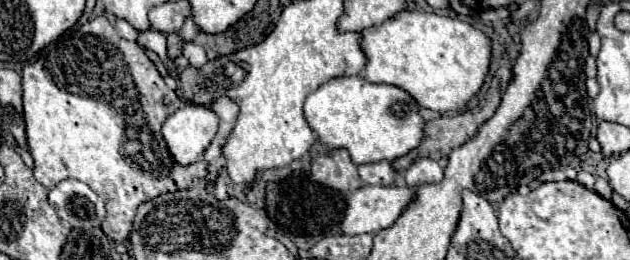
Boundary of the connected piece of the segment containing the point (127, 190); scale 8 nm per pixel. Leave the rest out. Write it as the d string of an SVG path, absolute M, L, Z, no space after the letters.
M96 17L88 23L84 23L82 27L78 29L68 29L66 33L62 33L54 43L46 45L32 61L28 61L22 69L22 89L24 89L24 123L26 123L26 141L28 141L28 151L34 159L34 177L38 183L42 183L44 187L52 189L54 185L58 185L62 179L68 179L68 177L74 177L86 185L90 185L90 189L106 203L106 217L102 221L102 231L114 239L116 243L124 241L128 235L130 235L130 227L132 227L132 219L134 219L134 213L138 209L140 203L144 201L150 201L154 199L156 195L160 193L168 193L168 191L176 191L176 189L188 189L192 185L192 179L194 177L204 177L206 175L206 163L200 161L200 163L192 163L192 165L178 165L176 161L172 161L168 149L166 149L166 143L160 135L160 127L162 123L166 121L168 115L172 115L172 111L180 109L182 107L182 101L178 99L178 95L164 83L162 75L156 71L154 63L148 59L148 55L144 53L142 47L138 47L138 43L132 43L132 41L126 41L122 39L116 29L112 27L112 23L106 19L106 17Z

